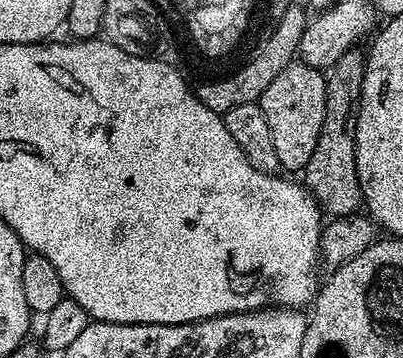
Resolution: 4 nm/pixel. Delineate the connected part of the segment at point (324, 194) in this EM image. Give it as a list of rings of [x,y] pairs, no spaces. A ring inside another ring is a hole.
[[[353,49],[342,53],[342,57],[338,57],[338,61],[324,72],[326,117],[322,117],[322,133],[318,133],[318,145],[302,172],[302,183],[328,217],[355,215],[362,207],[356,172],[356,114],[362,97],[365,62],[365,52]]]

